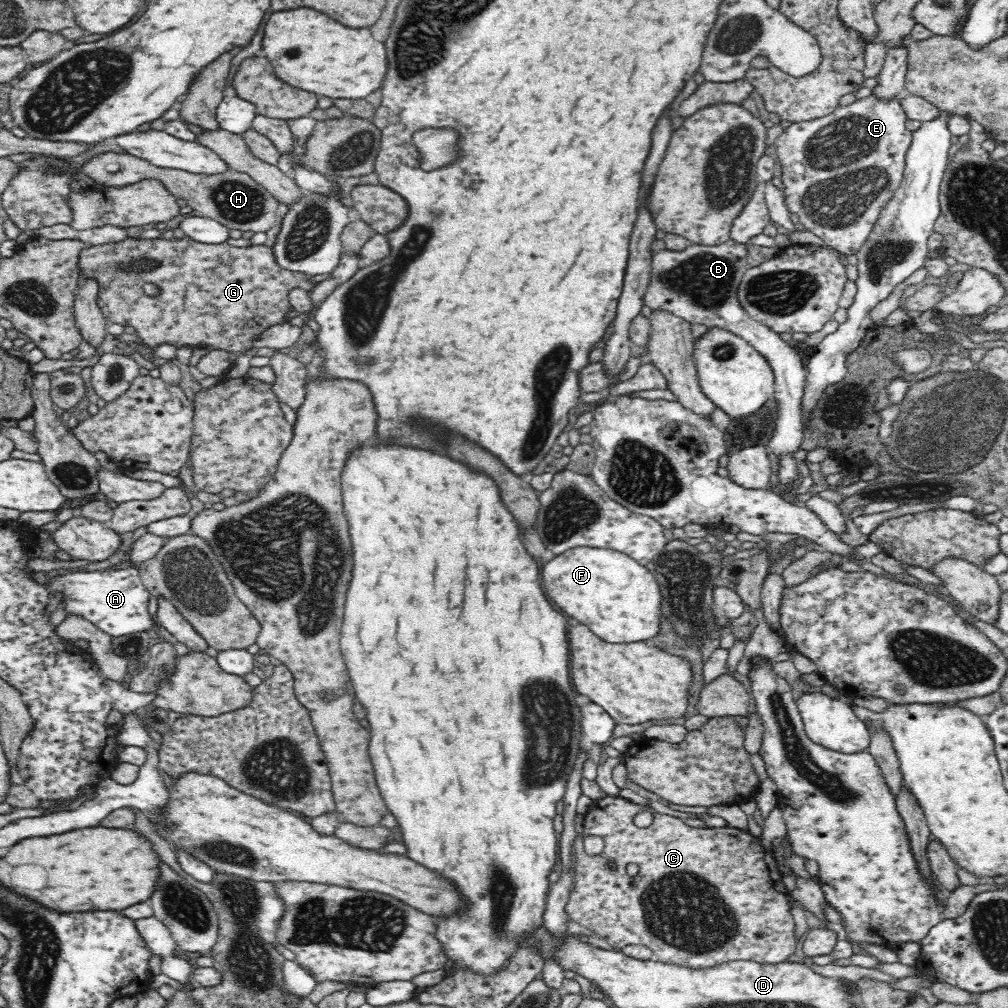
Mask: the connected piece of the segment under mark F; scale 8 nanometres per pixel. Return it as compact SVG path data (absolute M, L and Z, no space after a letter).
M578 546L542 566L542 588L568 616L594 630L603 641L626 643L656 636L662 610L660 587L645 566L626 554L606 548Z

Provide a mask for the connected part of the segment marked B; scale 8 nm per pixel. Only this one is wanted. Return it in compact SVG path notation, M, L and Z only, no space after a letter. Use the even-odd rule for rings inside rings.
M730 238L718 246L694 244L686 246L680 252L660 250L652 254L650 282L646 286L644 305L652 310L664 309L688 322L705 324L707 327L718 327L728 330L749 342L772 367L775 384L776 418L772 428L772 438L767 445L779 458L778 478L780 488L788 491L782 497L797 500L796 489L791 484L798 478L798 461L792 456L801 446L803 439L803 414L801 409L804 396L804 382L807 369L804 368L798 350L788 346L783 338L769 326L754 320L739 303L737 290L746 268L746 246ZM793 496L793 498L791 498Z

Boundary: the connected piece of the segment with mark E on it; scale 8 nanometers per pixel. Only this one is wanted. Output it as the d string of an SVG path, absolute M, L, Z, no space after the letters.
M870 95L845 108L839 106L823 118L792 123L775 140L775 154L782 167L783 195L788 211L798 216L806 230L845 255L856 254L870 238L883 207L893 198L894 190L904 178L906 151L912 145L913 132L906 128L908 118L899 100L879 100L877 96Z

